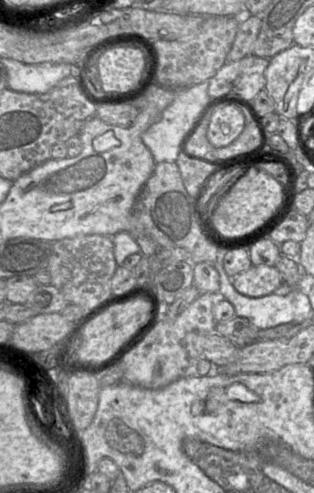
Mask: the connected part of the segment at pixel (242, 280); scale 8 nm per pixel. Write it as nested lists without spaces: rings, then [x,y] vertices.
[[[252,265],[232,278],[234,288],[247,297],[263,297],[282,289],[283,280],[275,266]]]

